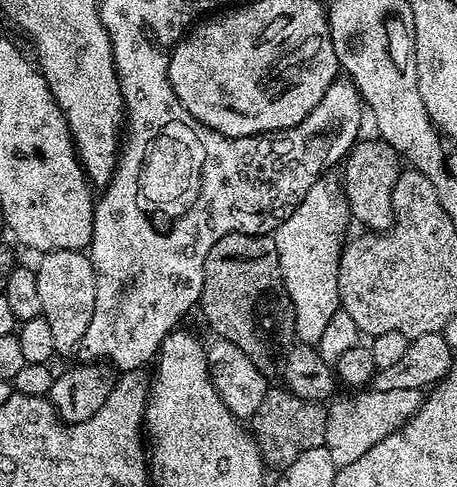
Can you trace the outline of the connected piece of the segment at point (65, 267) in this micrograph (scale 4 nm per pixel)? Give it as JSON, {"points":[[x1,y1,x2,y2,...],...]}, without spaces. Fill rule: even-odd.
{"points":[[49,251,43,256,40,267,35,268,38,293,42,296,43,319,50,325,54,336,56,355,79,352,82,337,90,329,96,304,96,270,84,251]]}

